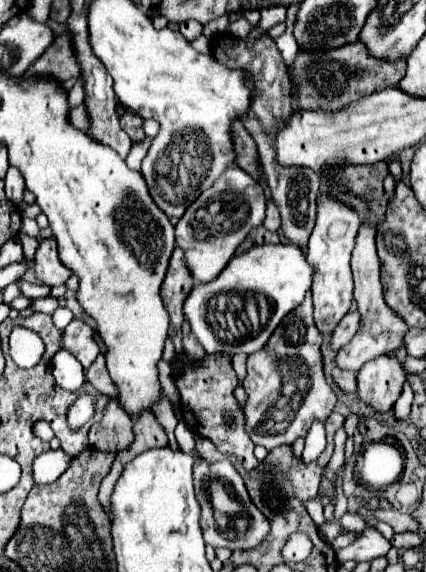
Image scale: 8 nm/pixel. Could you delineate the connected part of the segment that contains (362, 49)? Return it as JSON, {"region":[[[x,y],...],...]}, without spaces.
{"region":[[[357,41],[353,45],[345,45],[333,51],[297,53],[293,73],[289,75],[291,75],[291,81],[299,89],[299,101],[303,109],[337,113],[345,105],[363,99],[363,93],[367,97],[391,85],[399,85],[399,81],[405,77],[405,67],[407,67],[405,57],[399,61],[377,59],[369,53],[367,45]]]}

